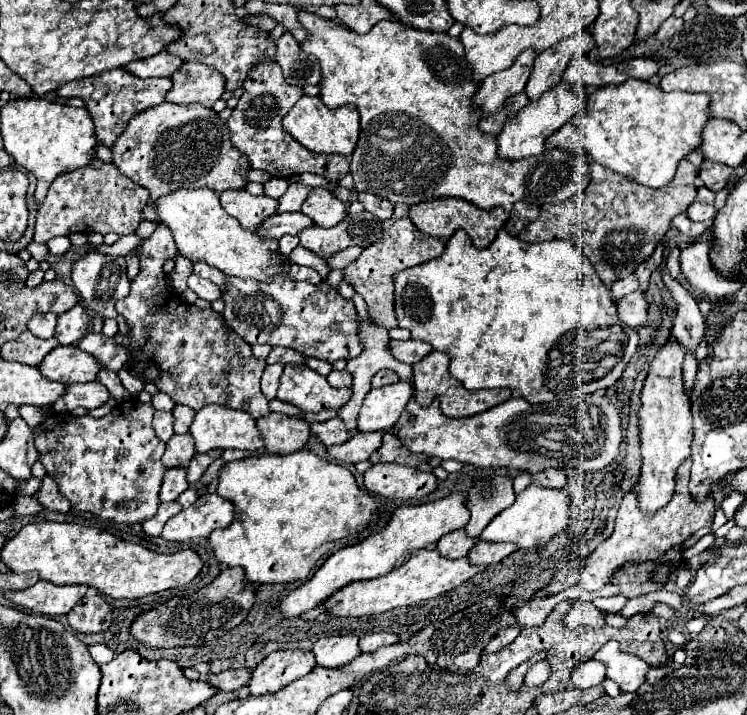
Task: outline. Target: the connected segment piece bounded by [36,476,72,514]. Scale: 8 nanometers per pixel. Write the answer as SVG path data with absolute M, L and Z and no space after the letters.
M44 476L42 488L40 488L40 492L36 494L36 498L44 504L44 508L56 510L56 512L62 512L62 514L66 514L66 512L72 508L70 502L60 494L58 484L52 480L52 476Z

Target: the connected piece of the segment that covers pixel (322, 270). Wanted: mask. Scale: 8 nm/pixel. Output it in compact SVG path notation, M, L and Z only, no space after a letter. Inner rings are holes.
M300 245L291 252L289 259L294 264L316 269L323 281L325 281L331 271L323 258L320 258L318 255Z

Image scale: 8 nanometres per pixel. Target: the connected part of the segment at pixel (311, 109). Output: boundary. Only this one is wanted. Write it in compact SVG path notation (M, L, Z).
M302 96L294 104L294 108L284 116L282 124L284 124L284 130L296 142L300 142L304 148L318 152L318 154L350 156L356 148L356 140L358 140L358 134L360 134L360 116L358 116L358 110L352 104L330 110L328 106L322 104L320 98L310 98L310 96Z

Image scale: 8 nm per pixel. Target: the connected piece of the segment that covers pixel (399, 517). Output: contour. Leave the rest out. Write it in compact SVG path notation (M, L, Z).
M450 494L442 500L420 504L420 506L400 506L382 532L372 534L370 538L366 538L360 544L340 548L314 572L314 576L308 582L304 582L300 588L296 588L288 596L284 596L280 602L282 616L298 618L304 612L320 606L324 600L328 600L328 596L332 596L334 592L338 592L340 588L344 588L350 582L372 580L372 578L392 572L394 568L402 566L414 550L436 544L444 534L464 528L468 524L468 520L470 520L470 516L464 506L464 494Z

